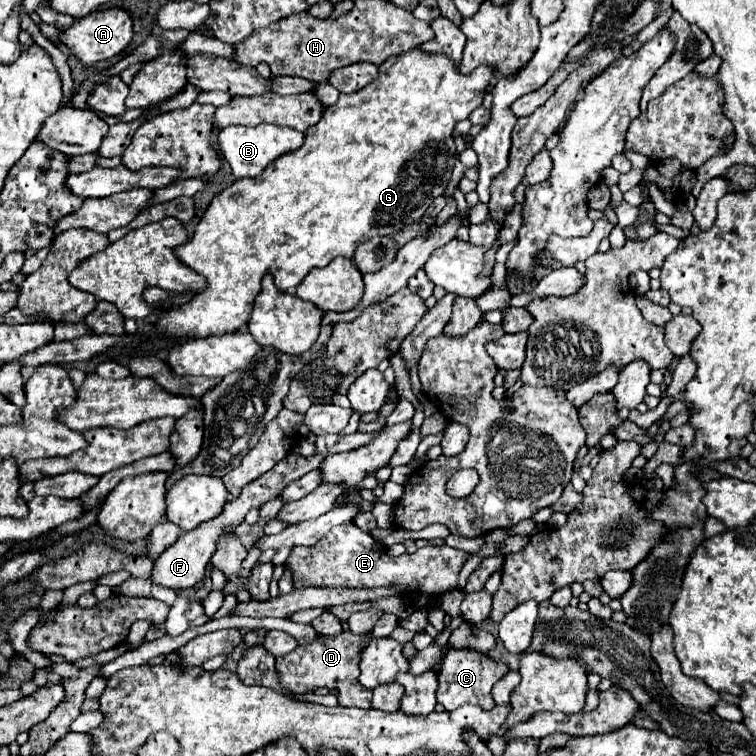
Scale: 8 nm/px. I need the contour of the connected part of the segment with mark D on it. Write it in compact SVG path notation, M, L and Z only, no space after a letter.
M345 628L339 636L317 636L311 644L297 646L293 652L279 656L277 668L281 674L283 686L291 688L297 694L313 692L315 688L321 688L321 686L325 686L329 690L337 688L339 706L355 706L355 708L369 710L371 708L371 692L357 682L359 650L361 650L361 644L365 644L369 638L371 638L371 632L359 636L359 634L353 634L349 628Z

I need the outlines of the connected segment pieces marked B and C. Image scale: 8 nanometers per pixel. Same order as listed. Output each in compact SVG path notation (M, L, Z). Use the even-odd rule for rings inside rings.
M259 124L253 128L249 128L249 126L227 126L227 128L219 130L217 140L219 140L219 154L223 160L229 162L235 178L259 176L279 156L293 152L293 150L299 150L303 146L303 134L301 132L291 130L287 126L277 126L277 124Z
M453 648L451 652L447 652L445 660L443 660L443 668L439 672L439 688L437 688L437 702L447 710L455 710L461 704L475 704L481 706L483 710L491 710L495 706L493 698L491 698L491 688L497 680L501 680L505 674L509 672L509 668L503 662L495 662L493 658L489 658L487 654L475 652L471 648Z

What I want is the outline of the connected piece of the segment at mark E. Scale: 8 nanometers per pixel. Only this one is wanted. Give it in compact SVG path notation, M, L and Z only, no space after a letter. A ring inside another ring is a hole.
M353 522L331 528L315 546L297 546L287 558L287 566L293 570L295 588L303 586L347 586L347 588L373 588L373 586L399 586L407 594L437 596L443 590L457 586L457 576L467 560L467 552L451 546L425 546L415 554L403 554L391 558L387 548L373 540L367 532L359 530Z

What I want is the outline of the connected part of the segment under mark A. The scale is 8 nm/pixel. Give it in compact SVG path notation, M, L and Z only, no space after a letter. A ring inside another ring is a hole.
M107 8L107 10L95 10L87 14L85 18L75 20L67 30L59 34L61 42L77 56L79 62L91 66L101 60L109 60L125 50L125 46L131 42L133 36L133 22L131 16L121 8Z

